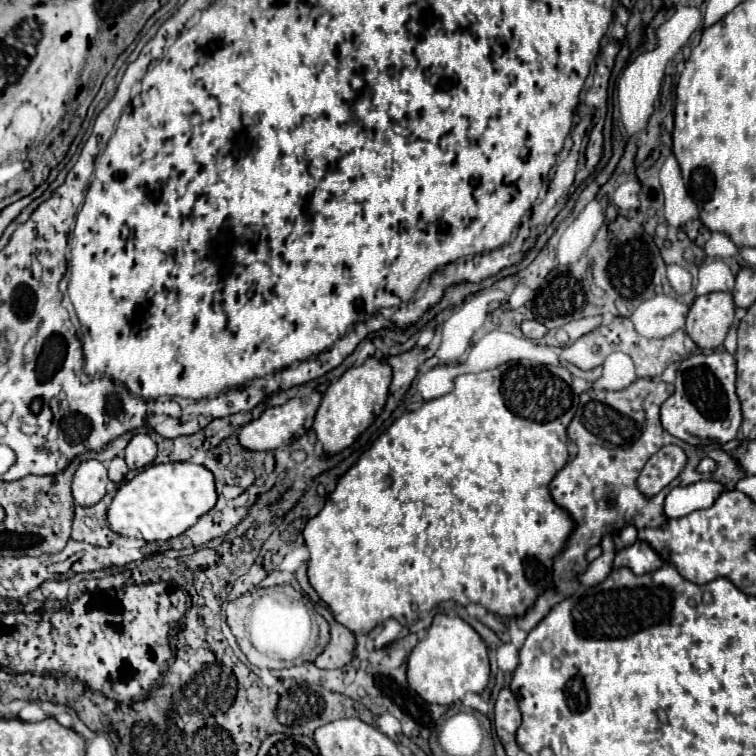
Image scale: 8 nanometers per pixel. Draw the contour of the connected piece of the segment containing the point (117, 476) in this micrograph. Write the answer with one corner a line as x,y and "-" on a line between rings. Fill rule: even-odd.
116,456
108,466
108,474
114,484
120,484
126,478
126,472
128,472
128,468
126,468
126,462
122,456

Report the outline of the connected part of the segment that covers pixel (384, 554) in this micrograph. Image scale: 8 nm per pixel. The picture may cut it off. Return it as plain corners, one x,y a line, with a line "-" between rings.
514,364
498,366
478,374
462,374
456,378
456,386
450,394
424,402
420,410
402,414
392,426
390,432
382,434
368,452
340,478
336,490
328,496
324,508
306,524
304,540
310,550
308,578
318,596
330,606
336,622
346,626
354,634
368,634
378,624
388,618
396,618
400,624
408,626
422,612
430,612
440,602
454,600
460,606
480,604
488,612
494,612
502,618
524,616
540,594
552,588
552,566
554,558
564,550
572,530
574,520
570,514
560,508
548,490
548,484
558,470
568,462
566,450
566,428
572,422
578,410
578,396
572,392
572,376
562,366
544,366
544,364

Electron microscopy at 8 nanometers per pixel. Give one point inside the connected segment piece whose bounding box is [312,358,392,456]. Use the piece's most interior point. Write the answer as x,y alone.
350,405

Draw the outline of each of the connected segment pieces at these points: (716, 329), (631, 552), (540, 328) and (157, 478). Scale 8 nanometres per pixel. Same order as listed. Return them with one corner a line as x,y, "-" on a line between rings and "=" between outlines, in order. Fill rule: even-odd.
730,292
698,296
686,318
686,334
700,350
720,348
730,326
734,324
734,308
=
634,542
618,552
618,562
614,562
614,568
630,568
634,574
646,574
658,570
662,564
662,558
646,542
=
526,320
526,322
522,322
520,328
522,328
522,334
524,334
526,338
532,338
532,340
540,340
540,338
544,338
544,334
548,332
546,326
540,324
540,322
536,322
536,320
=
192,462
150,464
146,470
124,482
108,510
108,526
122,536
142,538
146,542
172,540
192,528
216,504
214,476
206,466

